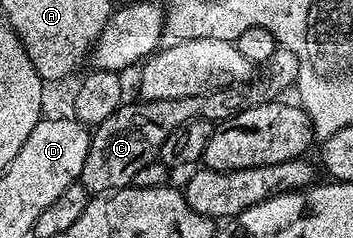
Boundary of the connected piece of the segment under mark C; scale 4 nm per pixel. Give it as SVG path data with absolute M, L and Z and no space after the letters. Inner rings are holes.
M277 46L275 53L263 64L264 76L253 77L246 83L236 83L232 87L214 89L210 93L202 93L198 97L174 97L158 101L125 102L113 115L106 117L100 126L91 132L90 149L86 153L86 165L82 165L79 182L93 196L116 191L119 187L131 184L134 173L145 165L157 162L162 144L178 125L186 125L186 121L205 119L214 125L225 123L232 115L242 113L251 107L279 100L284 90L291 88L296 82L298 73L298 57L290 53L290 49Z

